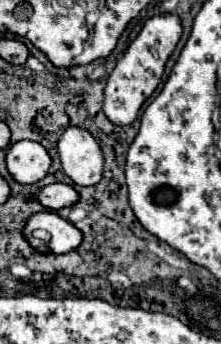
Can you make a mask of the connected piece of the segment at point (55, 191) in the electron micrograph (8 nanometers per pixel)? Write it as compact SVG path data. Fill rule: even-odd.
M53 183L43 187L39 193L35 193L35 199L47 207L47 209L63 209L63 207L73 207L79 201L79 193L65 183Z

